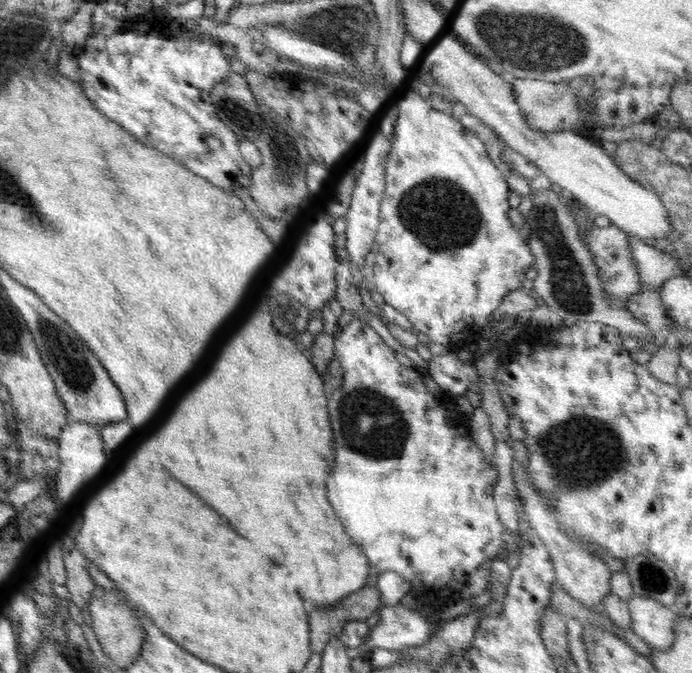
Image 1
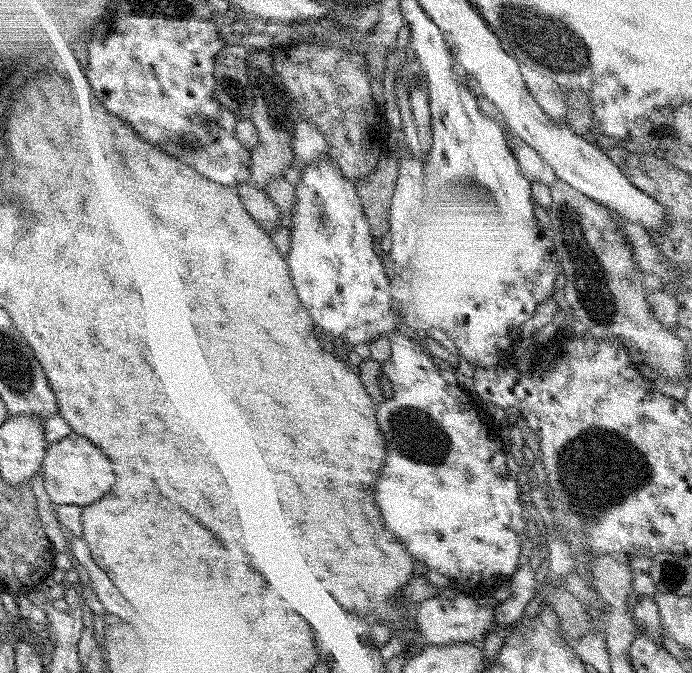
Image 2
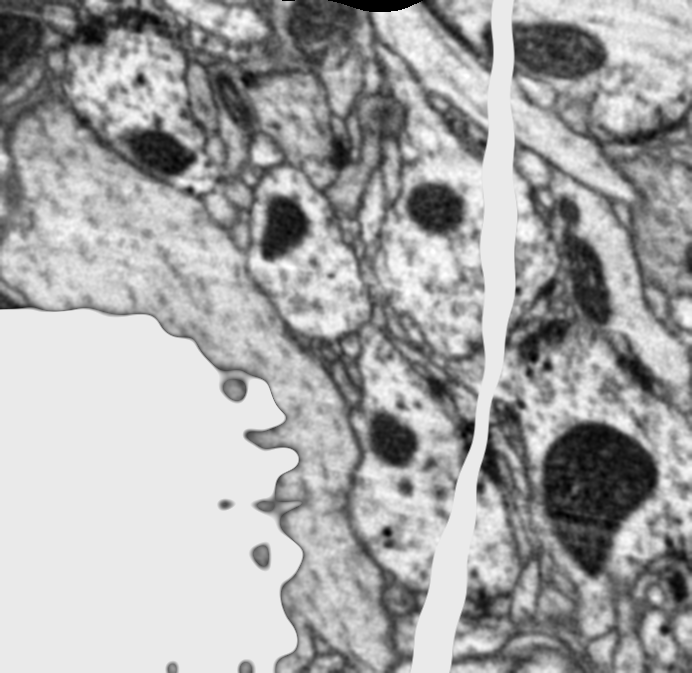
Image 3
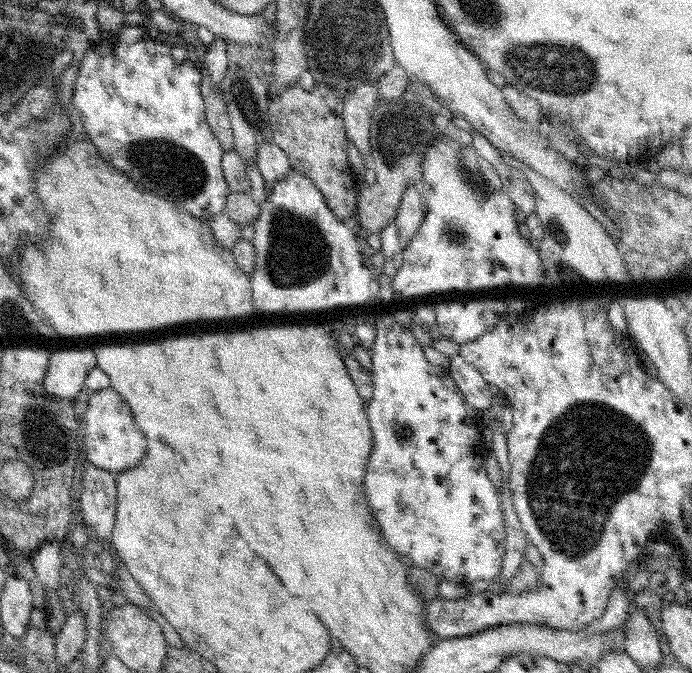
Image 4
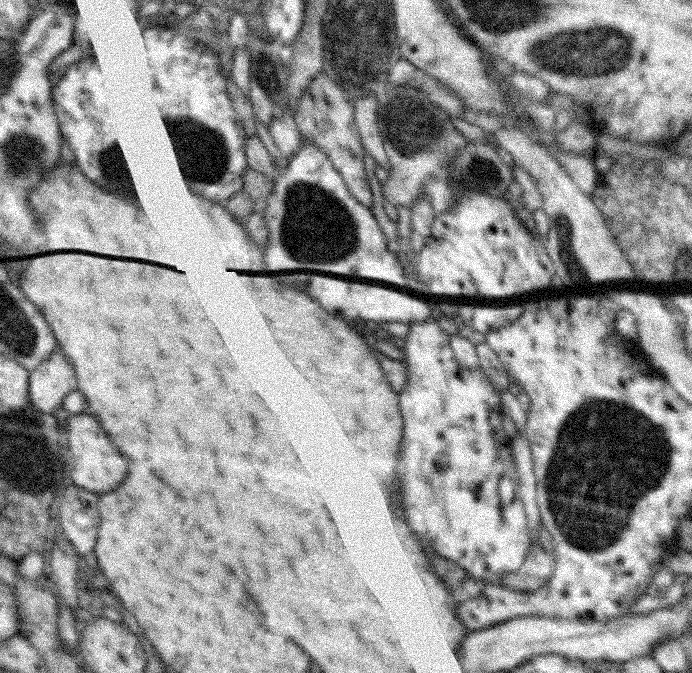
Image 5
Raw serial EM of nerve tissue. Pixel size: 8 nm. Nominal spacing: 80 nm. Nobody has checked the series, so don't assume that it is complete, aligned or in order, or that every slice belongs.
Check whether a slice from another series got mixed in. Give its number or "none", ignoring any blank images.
none

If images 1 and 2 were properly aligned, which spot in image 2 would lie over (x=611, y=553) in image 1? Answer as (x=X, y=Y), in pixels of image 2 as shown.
(x=629, y=550)

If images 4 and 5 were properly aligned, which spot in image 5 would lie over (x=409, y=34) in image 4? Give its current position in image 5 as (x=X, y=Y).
(x=411, y=30)

